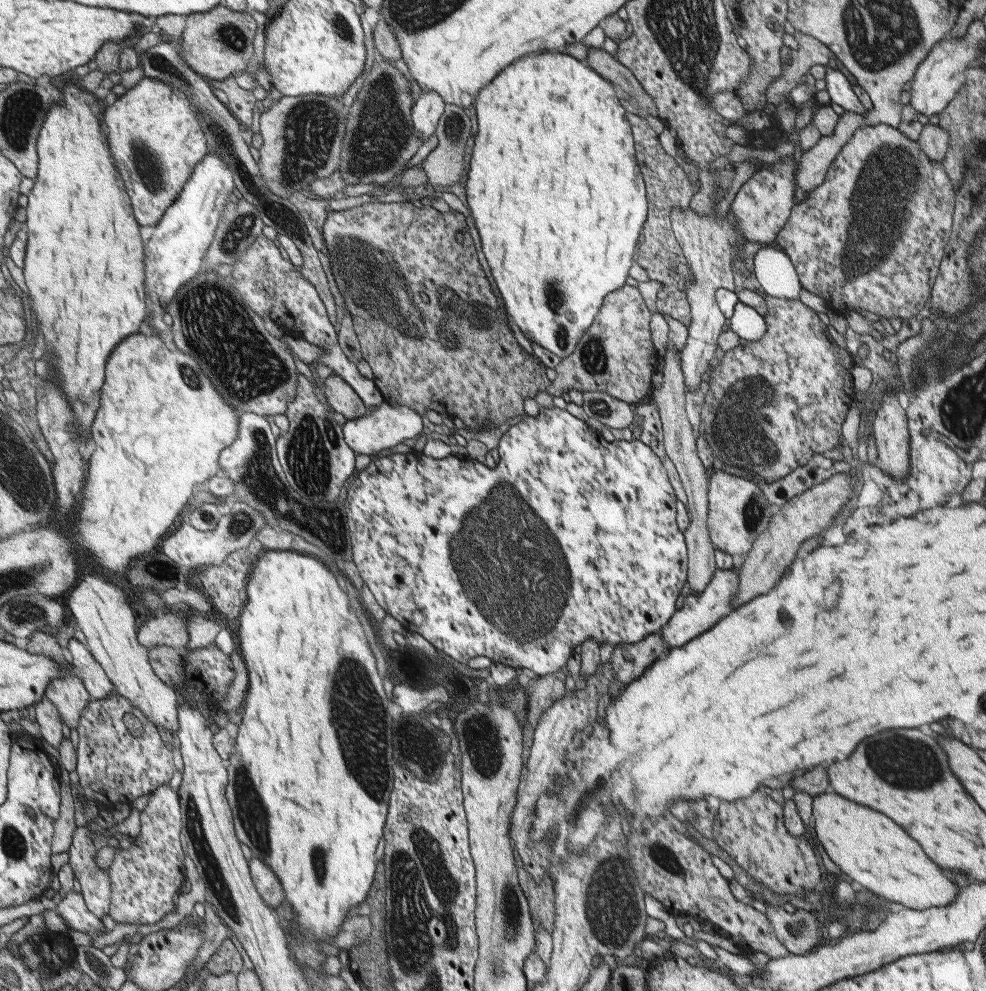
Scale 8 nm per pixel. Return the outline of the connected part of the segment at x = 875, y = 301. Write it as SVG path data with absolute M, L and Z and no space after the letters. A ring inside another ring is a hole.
M886 124L867 126L865 128L860 127L853 133L852 138L844 145L844 148L841 148L834 162L829 166L824 182L814 190L809 191L806 199L796 203L794 210L791 211L791 218L788 219L786 226L779 233L776 242L780 244L781 250L784 250L791 258L803 288L808 290L808 292L812 292L812 294L823 297L829 307L840 311L844 316L846 315L844 313L845 311L856 311L858 308L861 308L862 310L874 312L874 314L887 319L908 319L916 316L920 310L924 310L924 306L926 306L926 302L930 298L930 290L932 290L934 281L936 281L940 263L942 262L942 258L944 258L944 248L946 242L948 242L948 238L950 238L952 216L954 216L954 202L956 202L956 192L954 192L954 186L952 186L950 178L944 172L943 164L941 161L932 162L932 159L928 160L924 156L923 149L920 148L917 142L914 142L914 139L910 140L908 136L902 134L897 128ZM920 174L926 176L924 186L928 190L932 190L930 196L934 196L932 200L928 200L930 208L928 208L926 216L922 214L922 220L920 220L920 216L916 216L916 182L918 182L918 176Z

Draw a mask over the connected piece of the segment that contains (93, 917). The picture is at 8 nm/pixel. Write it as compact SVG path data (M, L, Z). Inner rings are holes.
M71 890L59 903L58 910L75 930L89 933L93 937L97 935L95 932L108 931L102 919L92 912L82 892Z

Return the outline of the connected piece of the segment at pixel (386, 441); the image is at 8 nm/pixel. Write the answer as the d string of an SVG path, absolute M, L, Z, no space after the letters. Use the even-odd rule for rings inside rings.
M383 402L380 406L374 406L369 416L364 415L344 422L348 446L356 455L367 454L372 458L386 448L394 448L400 442L422 434L422 417L410 405L392 405Z

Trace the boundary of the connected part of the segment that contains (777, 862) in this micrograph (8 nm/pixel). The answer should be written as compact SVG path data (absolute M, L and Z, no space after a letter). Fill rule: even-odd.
M762 787L752 796L740 799L740 804L724 804L724 816L720 816L720 824L716 824L716 828L720 828L720 844L724 844L724 848L728 848L728 852L740 860L740 864L744 864L754 880L762 882L774 892L800 894L820 882L820 864L816 852L810 848L810 844L806 844L804 838L796 838L784 828L782 806L776 804Z

